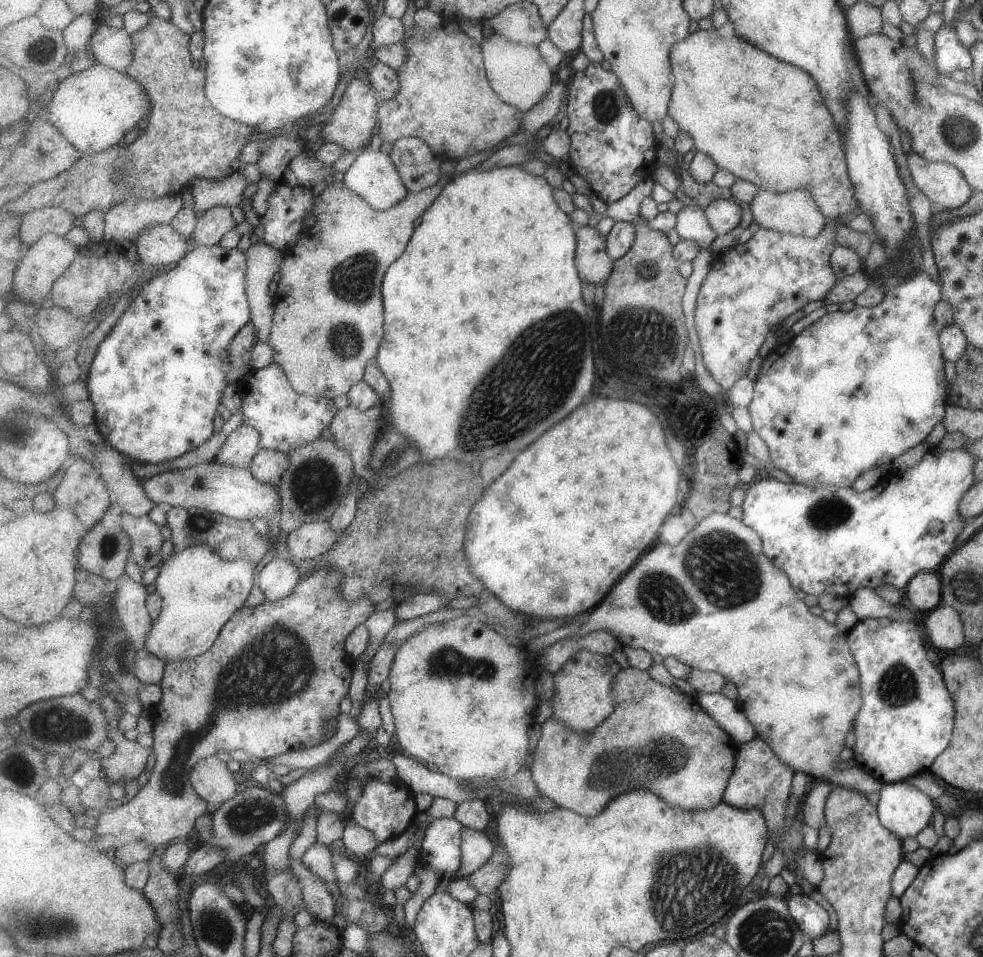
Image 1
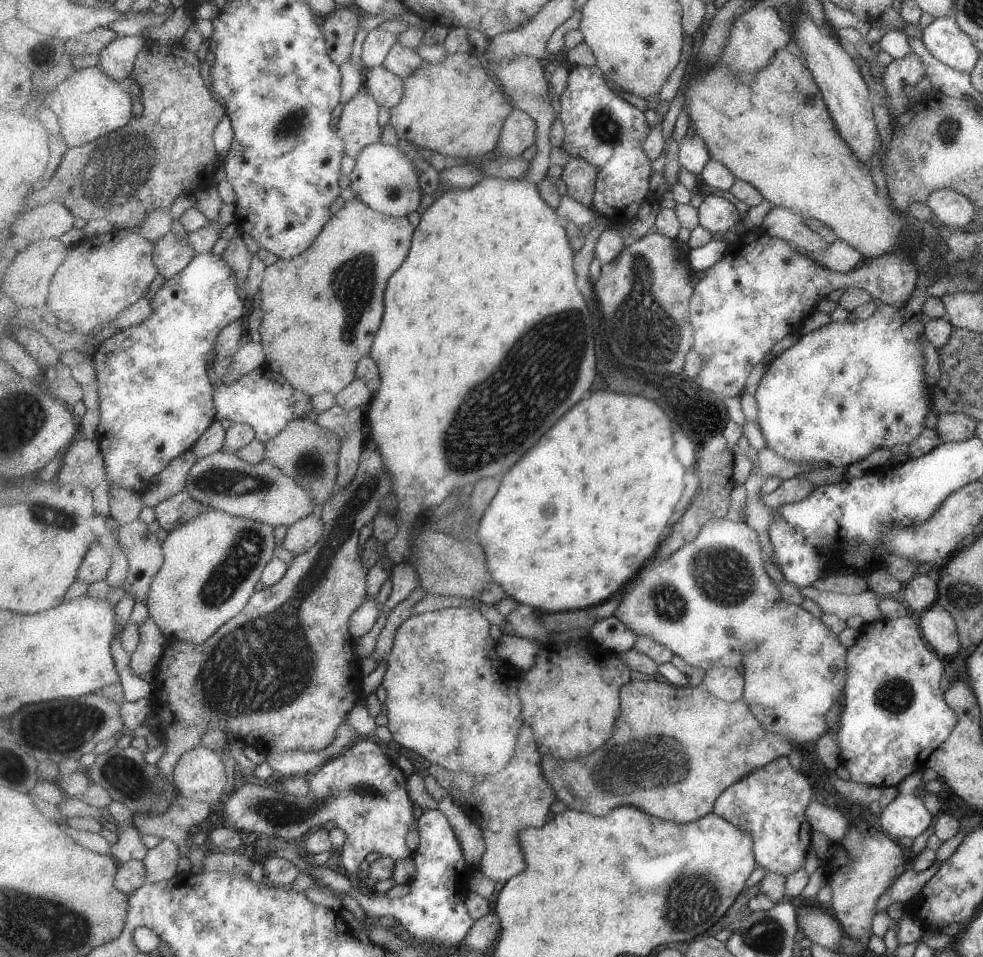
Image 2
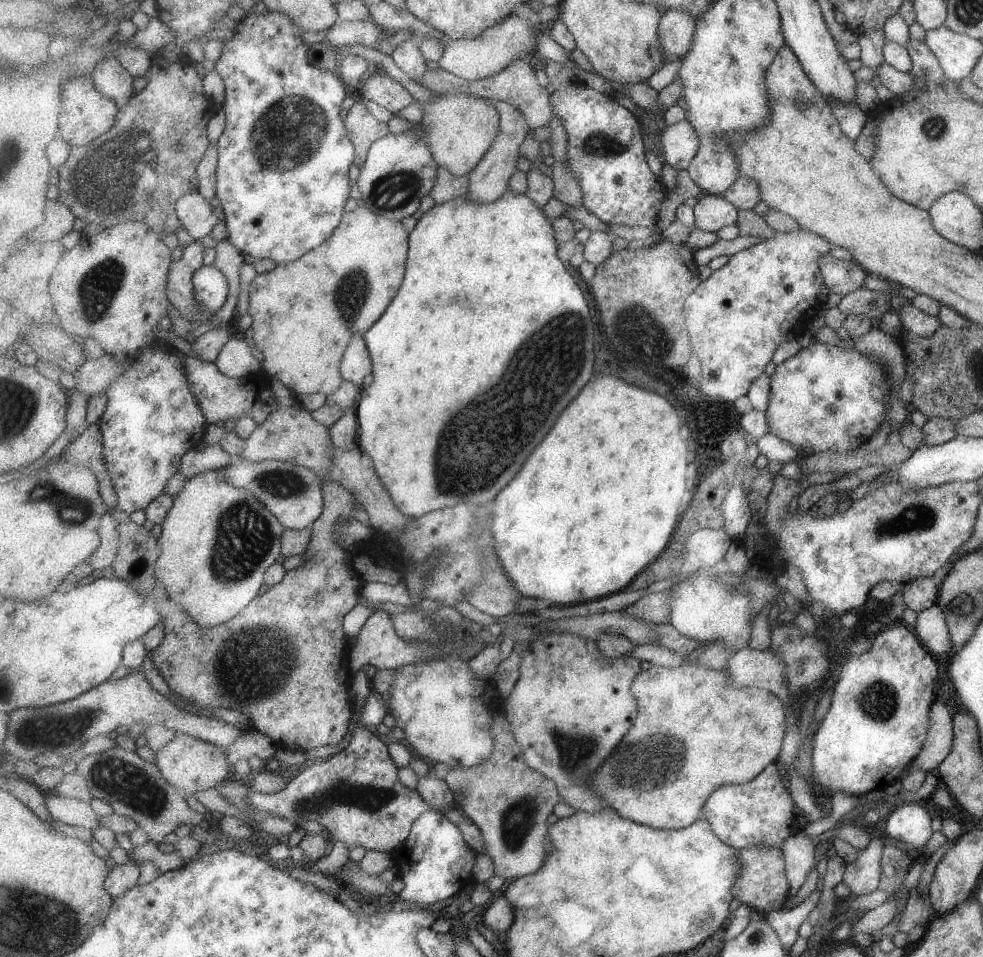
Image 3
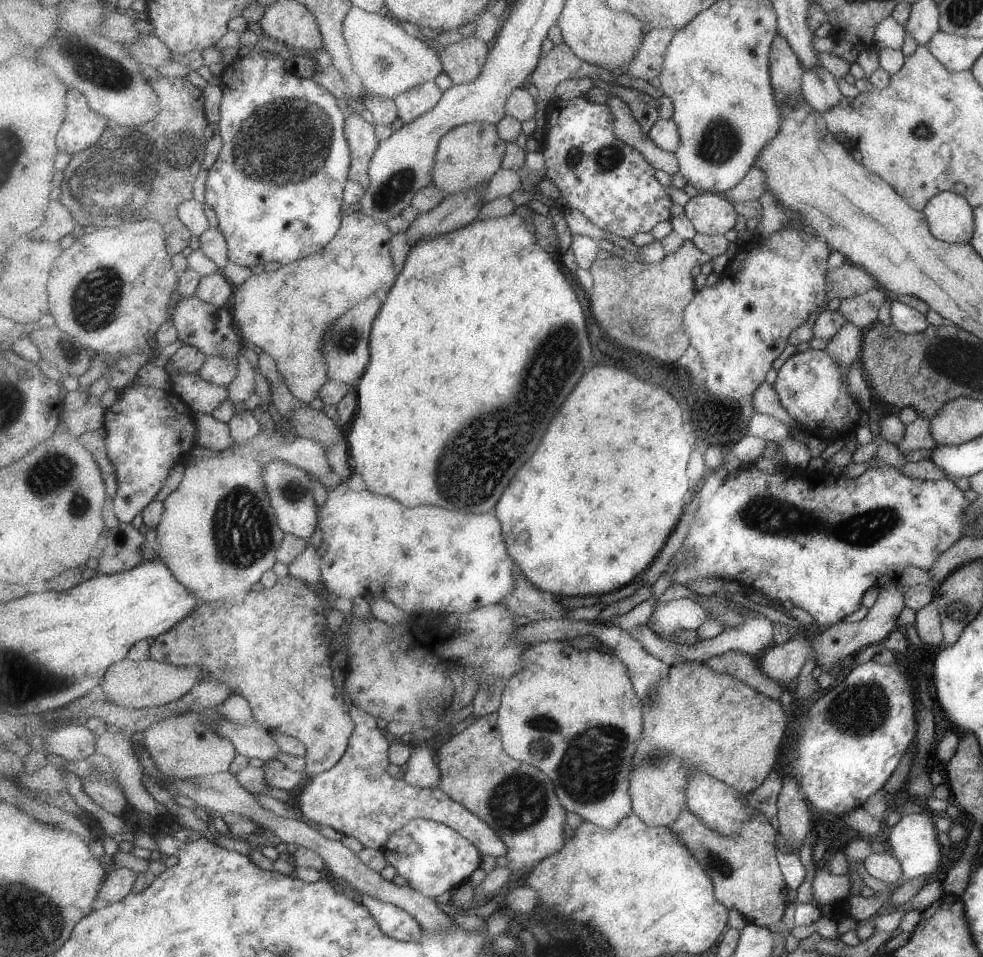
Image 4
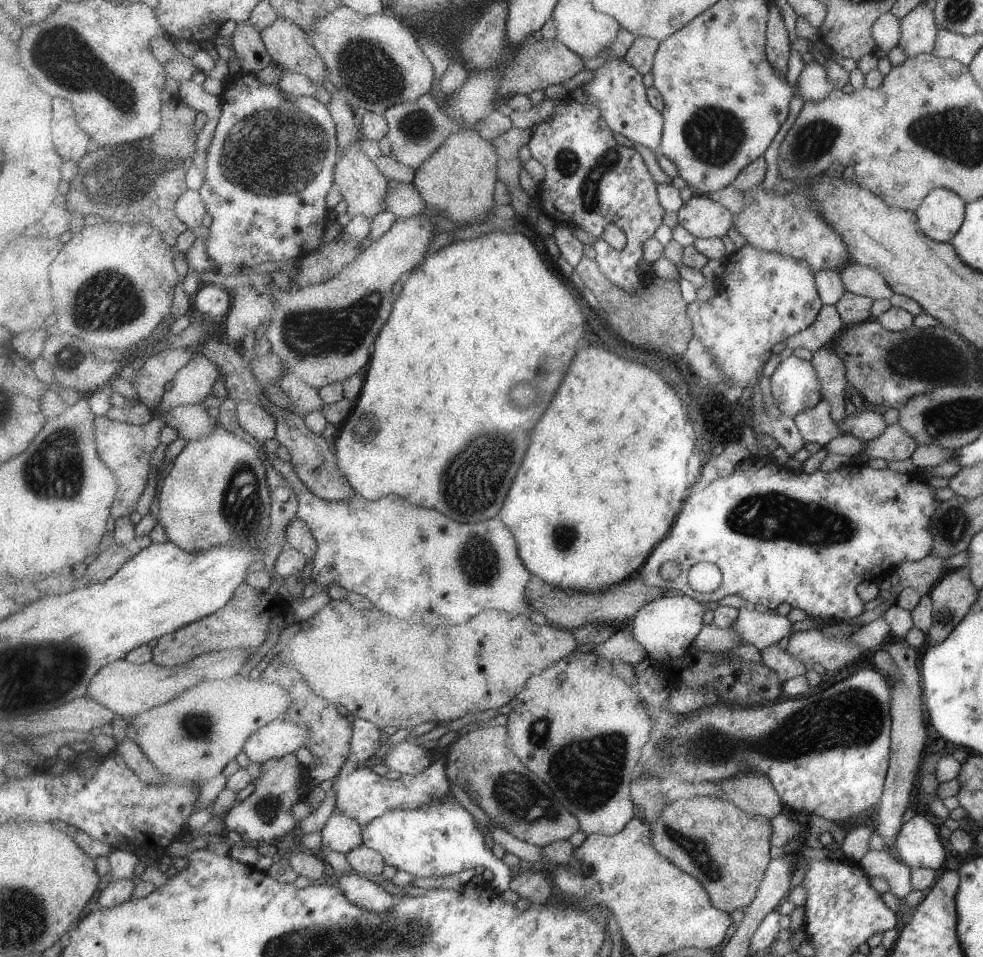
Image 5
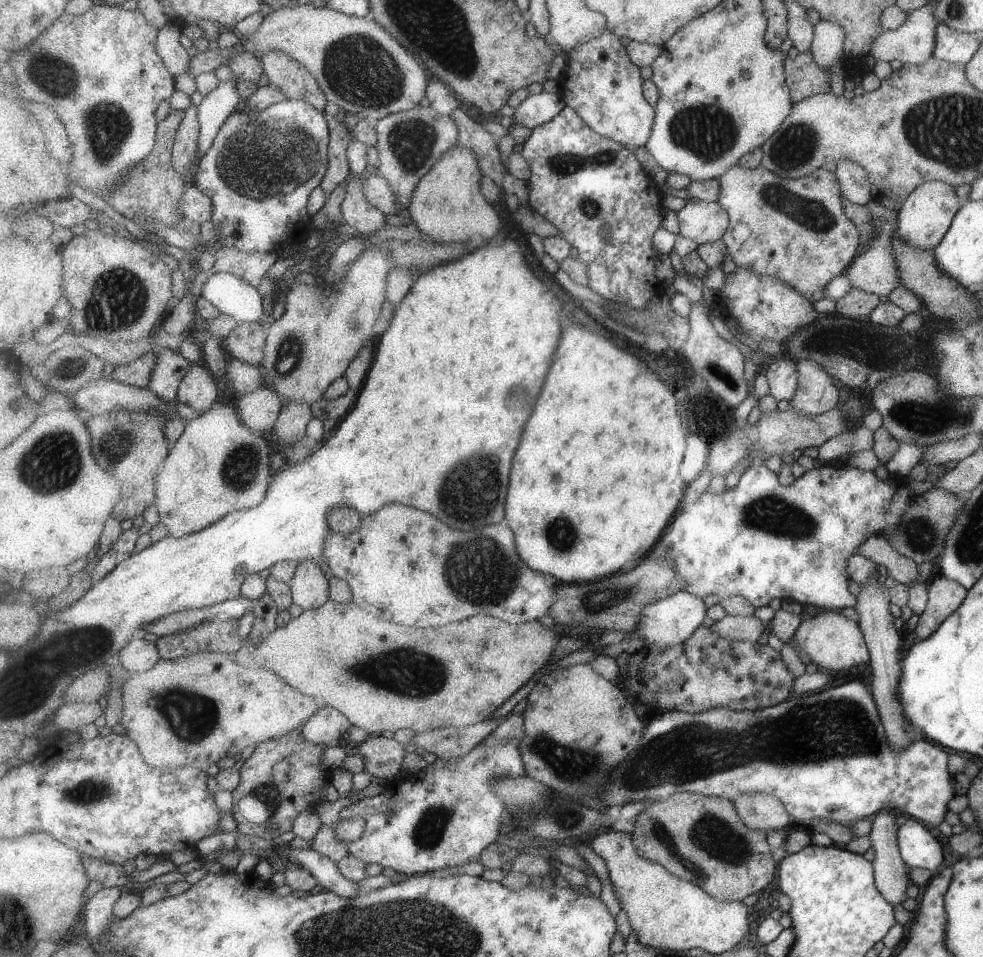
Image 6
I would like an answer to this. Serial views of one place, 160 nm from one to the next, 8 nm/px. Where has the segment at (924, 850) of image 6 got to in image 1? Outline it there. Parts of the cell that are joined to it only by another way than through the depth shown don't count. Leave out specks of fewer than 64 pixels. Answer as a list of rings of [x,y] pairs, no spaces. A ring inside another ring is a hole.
[[[899,781],[882,783],[878,792],[876,807],[883,828],[903,839],[906,836],[913,838],[929,825],[936,808],[921,791],[911,788],[905,781]]]

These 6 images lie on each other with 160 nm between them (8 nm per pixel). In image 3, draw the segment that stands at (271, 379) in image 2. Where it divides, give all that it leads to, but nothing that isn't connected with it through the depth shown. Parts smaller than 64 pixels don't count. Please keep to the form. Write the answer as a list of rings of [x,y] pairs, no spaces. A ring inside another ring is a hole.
[[[183,356],[184,369],[190,380],[191,390],[195,393],[206,419],[210,423],[237,422],[240,418],[254,418],[262,425],[277,409],[277,398],[271,390],[271,379],[265,371],[243,378],[233,378],[222,373],[216,362],[205,362],[200,358]]]

